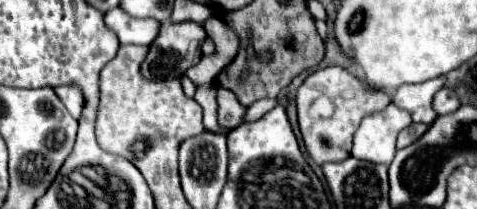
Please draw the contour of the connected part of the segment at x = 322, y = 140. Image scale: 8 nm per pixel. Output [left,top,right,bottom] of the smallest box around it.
[295,67,391,165]

